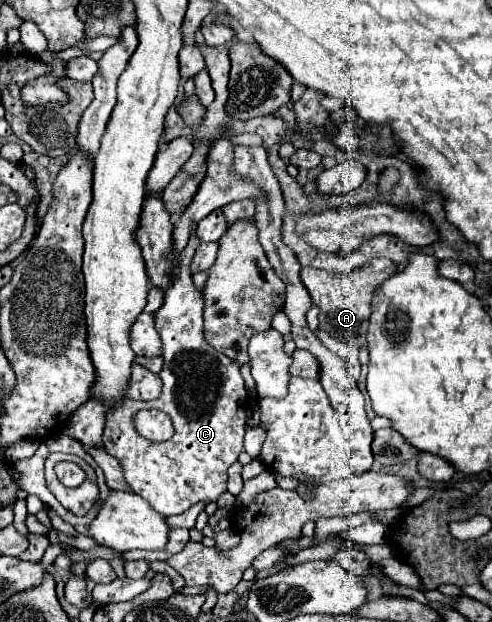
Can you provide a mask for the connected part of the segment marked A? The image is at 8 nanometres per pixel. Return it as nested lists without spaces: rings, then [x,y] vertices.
[[[374,258],[370,264],[364,264],[362,268],[354,270],[352,274],[330,274],[316,268],[302,268],[300,278],[306,286],[312,304],[320,308],[320,328],[326,330],[332,338],[352,344],[356,348],[366,346],[366,332],[368,332],[368,320],[370,320],[370,300],[374,294],[374,288],[378,288],[384,280],[394,276],[398,266],[392,260],[386,258]]]

